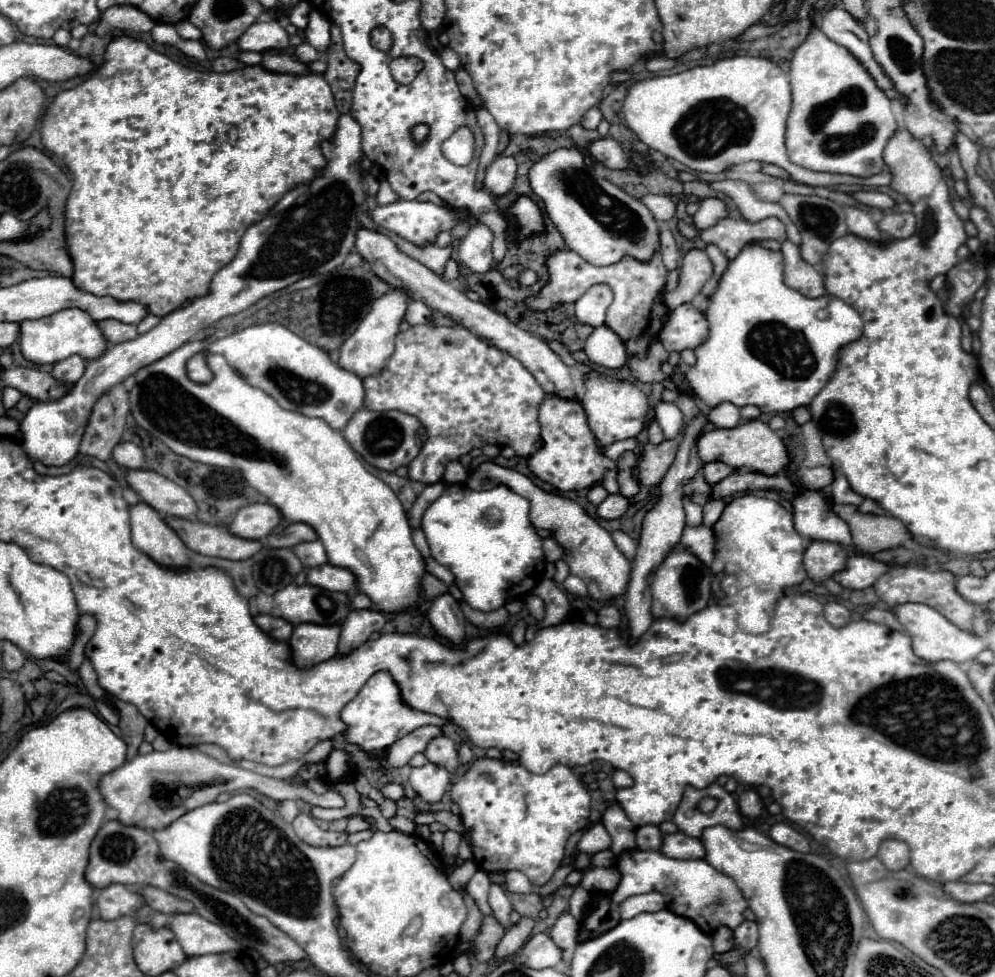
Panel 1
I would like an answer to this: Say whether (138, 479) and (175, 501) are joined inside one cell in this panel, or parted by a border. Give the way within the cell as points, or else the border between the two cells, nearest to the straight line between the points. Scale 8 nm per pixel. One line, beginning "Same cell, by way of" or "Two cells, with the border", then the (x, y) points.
Same cell, by way of (161, 494)

